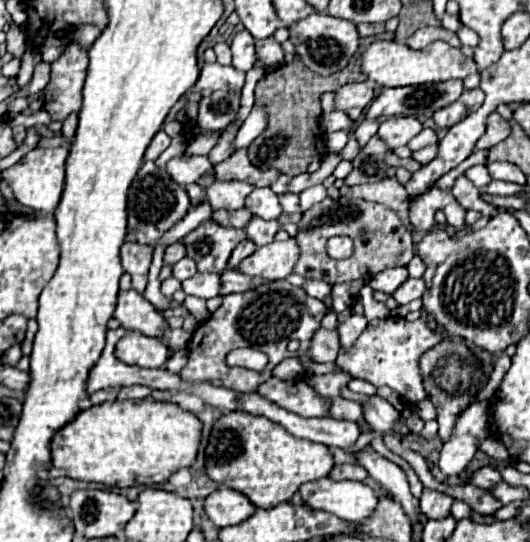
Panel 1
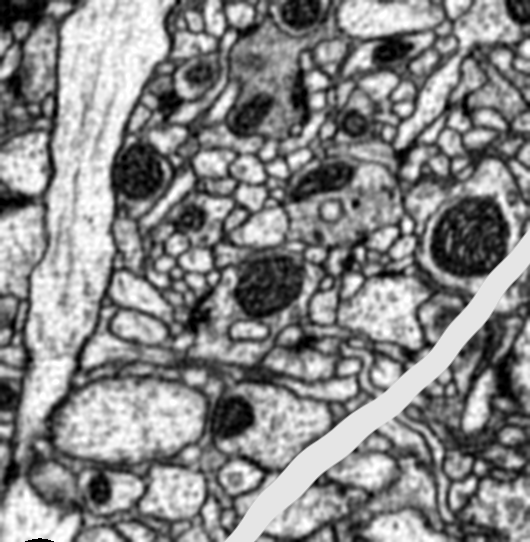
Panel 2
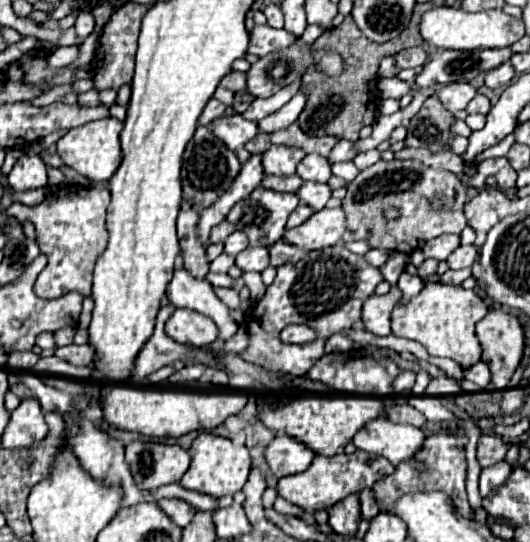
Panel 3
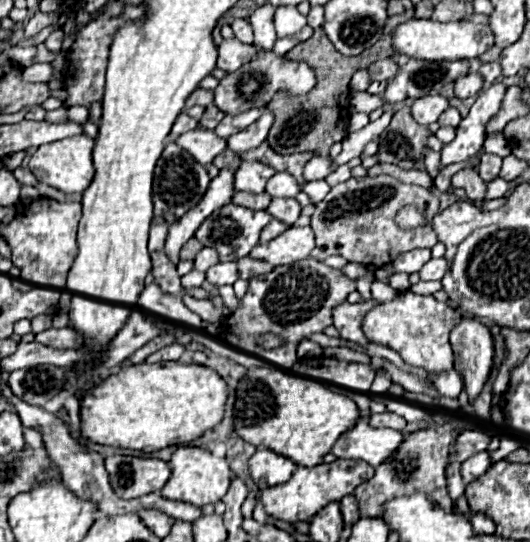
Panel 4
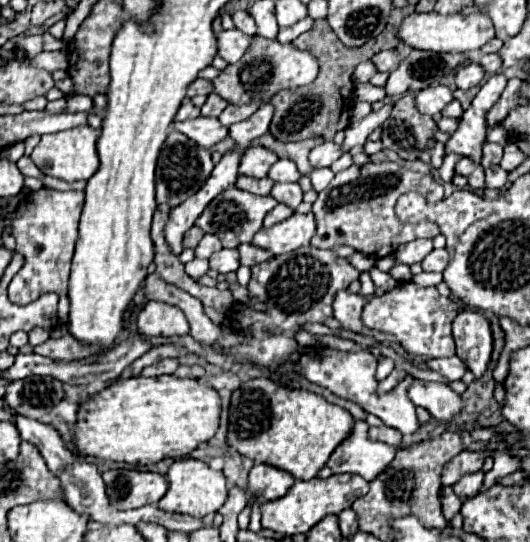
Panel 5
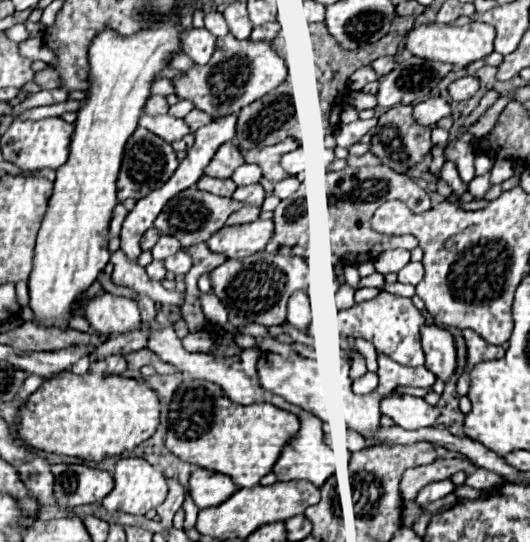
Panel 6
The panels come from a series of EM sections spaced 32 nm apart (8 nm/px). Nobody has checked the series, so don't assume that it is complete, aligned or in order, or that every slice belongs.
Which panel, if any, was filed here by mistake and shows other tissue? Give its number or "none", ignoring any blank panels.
none

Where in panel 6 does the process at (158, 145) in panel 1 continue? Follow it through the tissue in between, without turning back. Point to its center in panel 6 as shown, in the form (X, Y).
(156, 105)

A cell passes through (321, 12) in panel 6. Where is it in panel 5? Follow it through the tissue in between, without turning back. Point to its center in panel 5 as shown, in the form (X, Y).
(318, 9)

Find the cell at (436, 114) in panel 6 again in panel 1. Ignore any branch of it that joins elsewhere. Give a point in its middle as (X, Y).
(397, 132)

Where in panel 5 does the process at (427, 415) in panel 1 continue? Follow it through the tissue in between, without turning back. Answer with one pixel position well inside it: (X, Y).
(454, 369)

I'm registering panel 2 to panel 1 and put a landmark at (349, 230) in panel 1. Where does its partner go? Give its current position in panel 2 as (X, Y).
(339, 192)

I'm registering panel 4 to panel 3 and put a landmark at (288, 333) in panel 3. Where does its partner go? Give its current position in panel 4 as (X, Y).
(260, 340)

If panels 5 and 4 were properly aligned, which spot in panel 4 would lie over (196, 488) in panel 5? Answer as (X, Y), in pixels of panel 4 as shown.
(199, 475)

